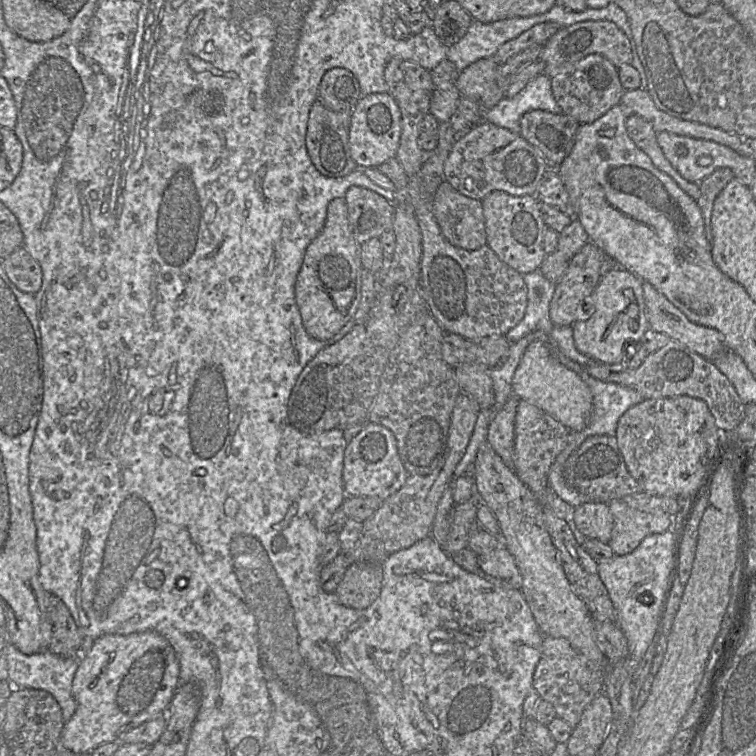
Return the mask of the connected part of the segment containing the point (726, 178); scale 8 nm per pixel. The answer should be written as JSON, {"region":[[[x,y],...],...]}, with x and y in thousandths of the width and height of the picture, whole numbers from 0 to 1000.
{"region":[[[958,221],[946,225],[940,231],[931,235],[926,242],[926,259],[922,263],[922,270],[927,276],[931,291],[933,310],[935,317],[942,324],[942,303],[940,286],[944,266],[955,250],[971,237],[971,230],[967,224]]]}

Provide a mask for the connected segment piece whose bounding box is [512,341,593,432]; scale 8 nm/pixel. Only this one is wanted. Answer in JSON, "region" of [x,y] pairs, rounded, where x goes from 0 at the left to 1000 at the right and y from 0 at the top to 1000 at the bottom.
{"region":[[[705,451],[696,459],[677,501],[677,520],[720,542],[754,570],[771,569],[783,552],[784,525],[779,511],[762,492],[731,474],[716,451]]]}

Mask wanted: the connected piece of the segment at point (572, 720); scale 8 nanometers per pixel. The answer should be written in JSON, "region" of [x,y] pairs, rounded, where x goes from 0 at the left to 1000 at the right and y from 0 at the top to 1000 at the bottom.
{"region":[[[720,841],[716,869],[705,892],[705,911],[728,929],[738,948],[758,964],[774,935],[798,913],[802,884],[762,861],[747,844]]]}

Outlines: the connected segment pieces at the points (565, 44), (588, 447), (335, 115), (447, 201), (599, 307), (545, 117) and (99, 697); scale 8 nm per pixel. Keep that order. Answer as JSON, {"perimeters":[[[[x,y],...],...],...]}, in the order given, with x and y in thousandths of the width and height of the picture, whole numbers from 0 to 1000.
{"perimeters":[[[[779,26],[741,36],[718,60],[713,81],[718,85],[718,97],[730,103],[745,86],[766,81],[780,71],[799,74],[816,91],[824,85],[835,85],[836,79],[833,54],[811,29]]],[[[784,575],[774,581],[749,608],[745,631],[753,643],[778,656],[782,664],[804,665],[848,651],[845,639],[829,622],[815,578],[810,575]]],[[[418,132],[410,144],[403,181],[405,197],[418,225],[430,234],[450,235],[472,224],[460,189],[464,149],[438,147],[423,132]]],[[[586,239],[573,261],[573,280],[586,312],[601,325],[626,332],[644,323],[638,266],[614,259]]],[[[811,353],[802,360],[783,390],[774,396],[779,405],[767,411],[767,423],[757,430],[761,459],[783,476],[800,481],[820,481],[828,475],[833,454],[847,452],[860,434],[853,418],[849,370],[836,360]]],[[[706,146],[689,155],[687,179],[713,200],[728,221],[737,221],[758,197],[767,165],[743,149]]],[[[210,837],[136,840],[126,847],[119,862],[106,870],[95,902],[102,934],[94,951],[85,958],[81,983],[101,997],[110,997],[157,979],[173,964],[218,944],[237,905],[233,864]]]]}

